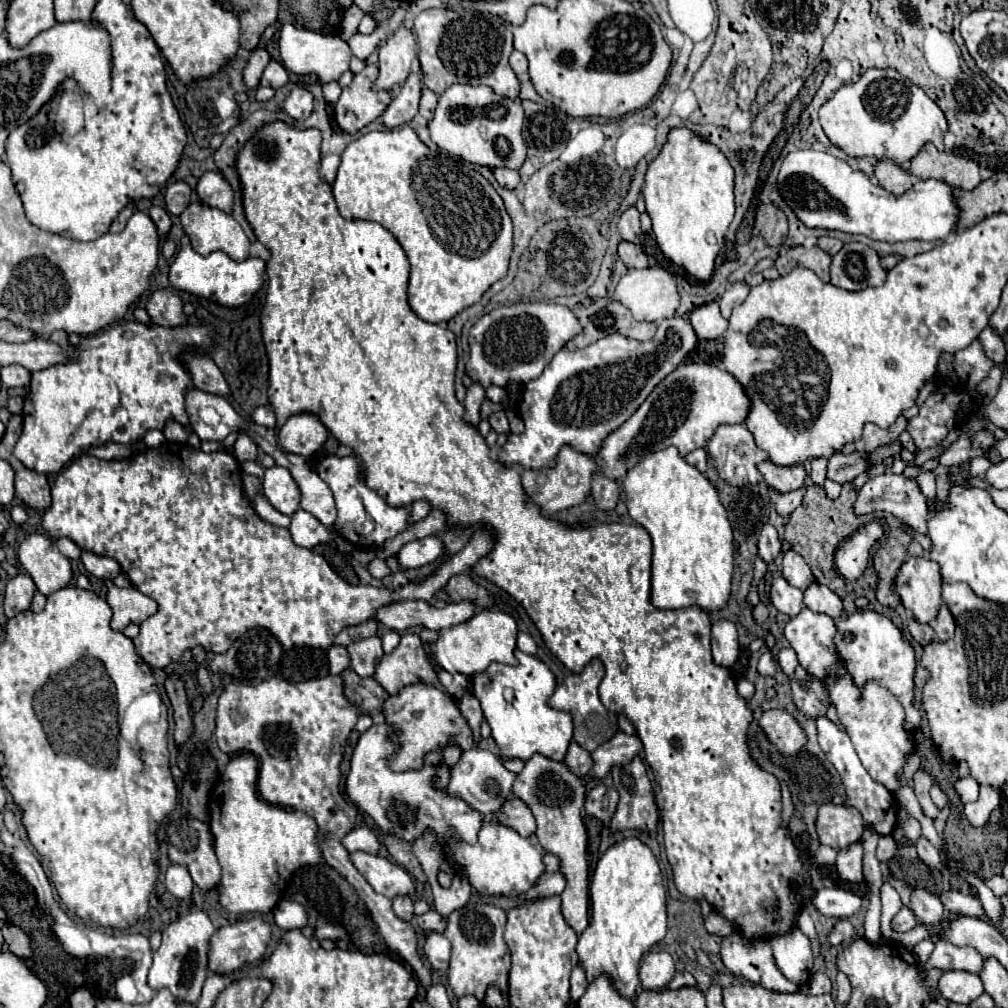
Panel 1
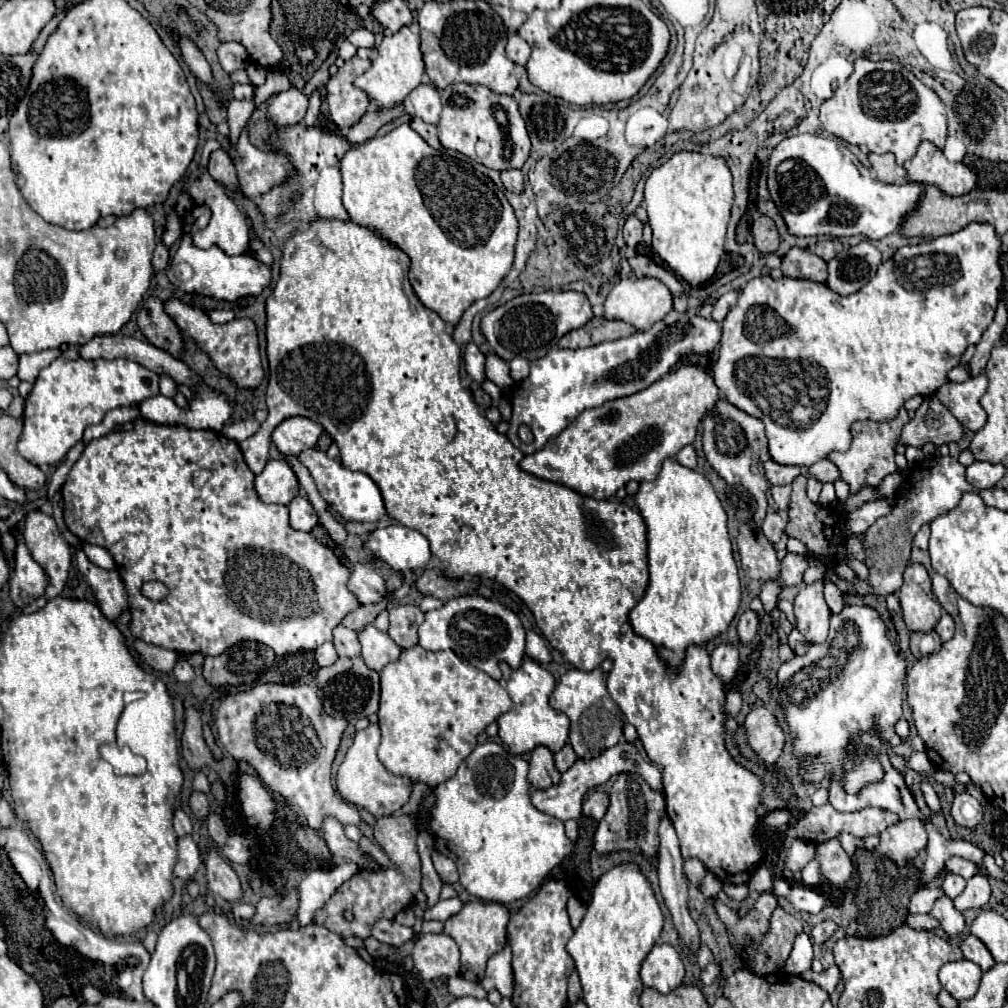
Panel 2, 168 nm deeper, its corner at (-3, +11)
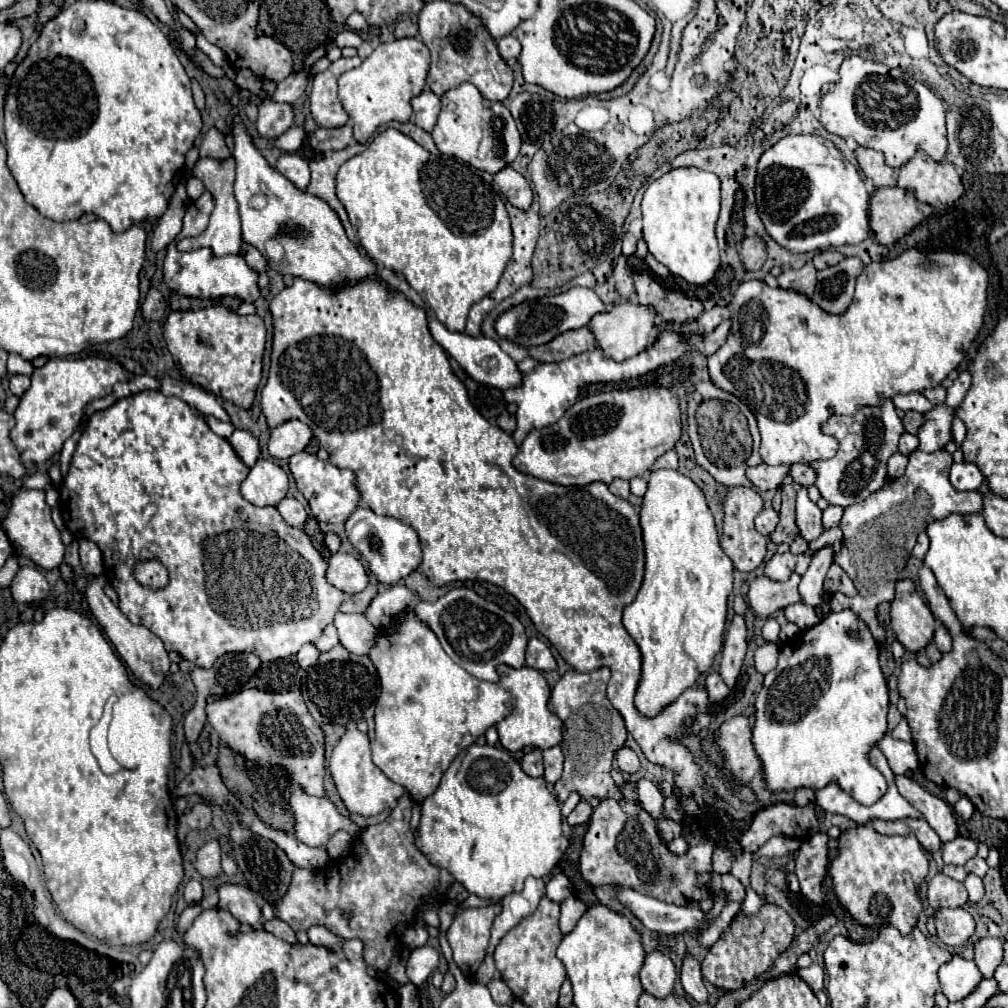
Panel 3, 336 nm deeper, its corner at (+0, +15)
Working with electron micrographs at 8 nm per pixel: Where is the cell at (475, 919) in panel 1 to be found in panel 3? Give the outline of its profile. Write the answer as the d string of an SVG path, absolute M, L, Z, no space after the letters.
M501 904L467 908L455 914L445 936L453 950L453 960L461 968L463 976L473 978L483 962L491 938L491 924L497 914L501 914Z

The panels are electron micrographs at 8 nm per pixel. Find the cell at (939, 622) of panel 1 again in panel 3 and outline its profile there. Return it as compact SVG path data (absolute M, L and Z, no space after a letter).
M943 624L937 626L933 640L935 640L935 644L937 644L937 648L939 648L941 652L949 652L949 650L951 650L951 634L949 634L949 630L947 630Z

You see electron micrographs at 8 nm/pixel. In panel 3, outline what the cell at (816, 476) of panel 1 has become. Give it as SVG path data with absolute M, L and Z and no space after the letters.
M801 486L797 492L797 524L801 530L801 538L807 542L813 542L821 536L823 532L823 522L821 522L821 510L817 508L815 502L809 500L807 488Z

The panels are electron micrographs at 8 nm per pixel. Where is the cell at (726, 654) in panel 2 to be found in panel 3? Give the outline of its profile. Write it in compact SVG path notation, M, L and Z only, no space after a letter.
M709 672L707 678L705 678L705 688L709 692L709 698L713 702L719 702L723 700L727 694L729 694L729 686L725 684L725 680L721 678L719 672Z

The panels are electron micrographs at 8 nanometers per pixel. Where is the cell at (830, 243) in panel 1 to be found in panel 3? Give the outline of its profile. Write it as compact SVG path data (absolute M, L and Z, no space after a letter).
M827 248L827 250L821 250L813 256L813 264L817 270L823 270L827 266L835 266L839 260L843 260L843 254L837 252L835 248Z

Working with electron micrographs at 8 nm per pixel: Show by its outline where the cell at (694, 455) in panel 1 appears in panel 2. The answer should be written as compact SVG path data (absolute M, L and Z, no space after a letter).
M684 446L684 448L678 452L676 460L678 460L682 466L686 466L686 468L696 468L696 450L694 450L694 446Z

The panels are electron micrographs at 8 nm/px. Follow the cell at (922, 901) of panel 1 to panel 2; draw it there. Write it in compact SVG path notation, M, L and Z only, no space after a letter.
M942 896L936 900L932 912L932 918L936 918L940 922L940 928L950 936L950 938L958 938L964 930L966 930L966 920L964 916L952 906L952 900L948 896Z

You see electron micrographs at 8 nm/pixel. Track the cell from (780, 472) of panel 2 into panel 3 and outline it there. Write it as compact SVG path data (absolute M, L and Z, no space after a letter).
M759 464L755 468L747 468L747 478L759 490L775 490L775 488L781 486L781 482L787 476L787 472L789 472L787 464L779 464L779 466Z

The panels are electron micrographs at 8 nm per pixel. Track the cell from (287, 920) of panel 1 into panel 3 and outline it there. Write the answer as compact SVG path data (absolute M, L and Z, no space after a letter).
M312 926L307 931L308 938L312 944L317 946L327 946L331 950L339 950L343 945L344 939L335 936L322 926Z

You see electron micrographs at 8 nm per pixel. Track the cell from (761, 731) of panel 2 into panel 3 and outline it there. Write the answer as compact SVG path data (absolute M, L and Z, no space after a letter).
M733 716L719 728L719 748L725 756L725 766L739 784L749 784L761 768L761 758L751 742L753 724L747 716Z

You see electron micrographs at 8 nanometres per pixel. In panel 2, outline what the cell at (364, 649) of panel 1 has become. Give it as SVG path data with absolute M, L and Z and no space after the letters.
M338 624L334 628L334 640L332 640L332 644L334 644L338 656L348 656L348 658L360 656L360 644L358 644L356 632L354 630L348 630L342 624Z

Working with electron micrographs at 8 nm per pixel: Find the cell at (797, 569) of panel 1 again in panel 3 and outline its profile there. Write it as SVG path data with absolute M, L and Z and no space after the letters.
M791 552L775 554L765 566L765 576L771 580L777 580L777 582L787 580L791 576L791 572L795 570L795 564L797 564L797 556L793 556Z

